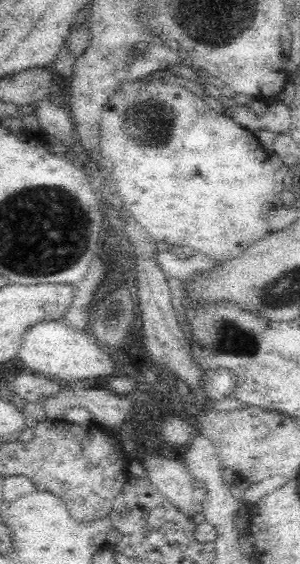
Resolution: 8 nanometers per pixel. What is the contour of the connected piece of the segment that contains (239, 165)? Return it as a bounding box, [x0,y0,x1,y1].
[100,80,274,263]

